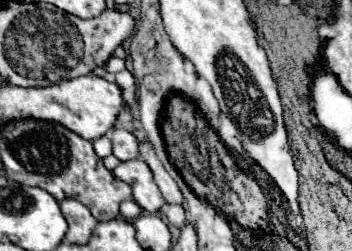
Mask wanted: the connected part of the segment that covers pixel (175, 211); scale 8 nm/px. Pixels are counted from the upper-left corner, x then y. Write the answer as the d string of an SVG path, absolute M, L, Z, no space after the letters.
M170 203L170 205L166 205L166 209L162 209L162 213L168 217L168 221L172 223L172 225L176 225L176 227L182 227L184 223L186 223L186 217L184 217L184 207L182 205L174 205L174 203Z

